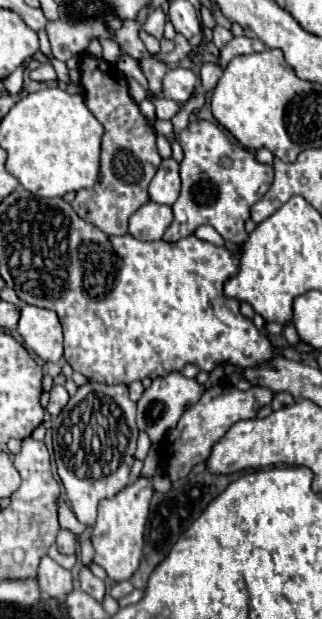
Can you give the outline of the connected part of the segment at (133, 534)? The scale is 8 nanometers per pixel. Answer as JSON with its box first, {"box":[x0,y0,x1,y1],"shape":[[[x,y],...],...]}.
{"box":[90,477,154,581],"shape":[[[138,477],[134,483],[128,483],[120,493],[116,493],[110,499],[102,499],[98,505],[98,521],[92,527],[92,537],[90,537],[96,549],[94,563],[104,567],[104,571],[112,581],[130,579],[140,565],[144,525],[148,519],[148,507],[152,495],[154,495],[152,481],[148,477]]]}

